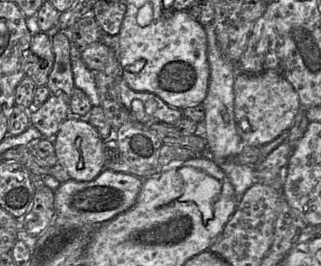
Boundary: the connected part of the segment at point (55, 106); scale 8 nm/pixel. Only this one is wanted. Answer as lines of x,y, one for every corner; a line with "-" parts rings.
54,93
39,108
30,110
30,122
44,138
57,134
60,125
69,117
69,97
65,93

